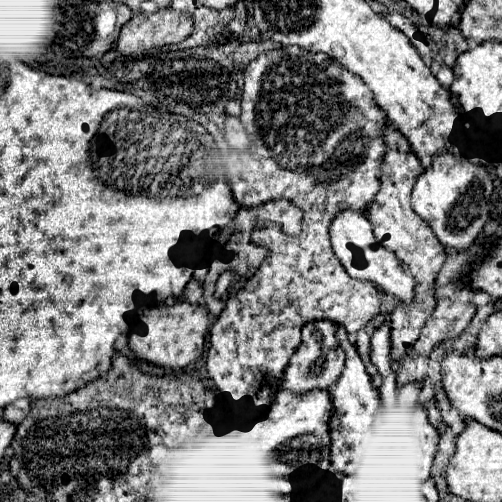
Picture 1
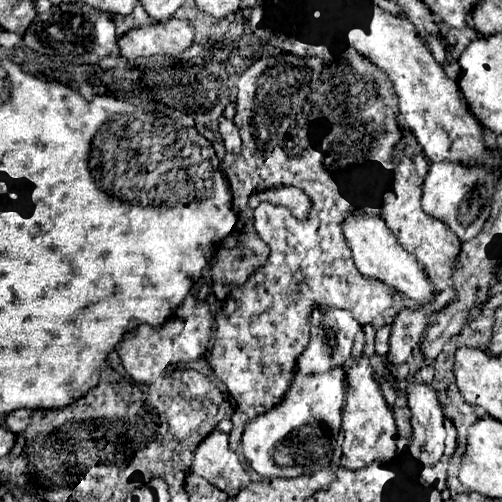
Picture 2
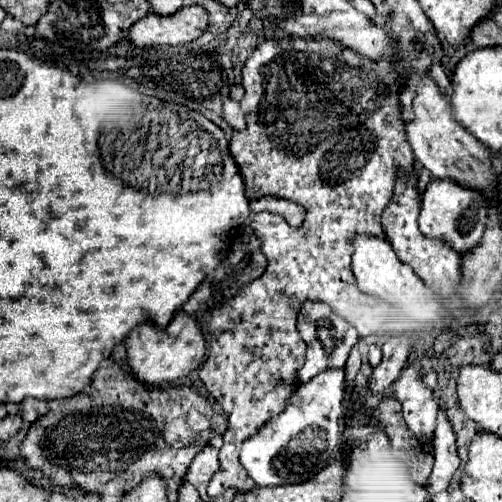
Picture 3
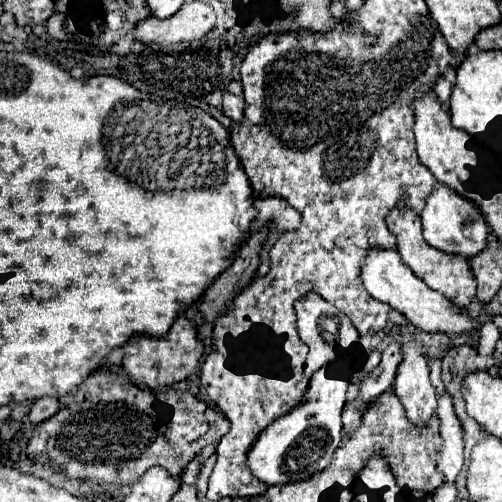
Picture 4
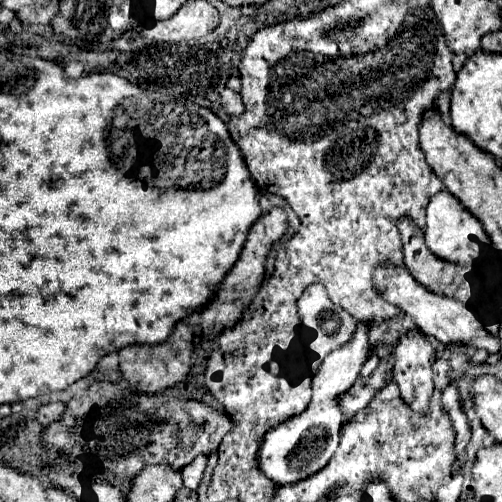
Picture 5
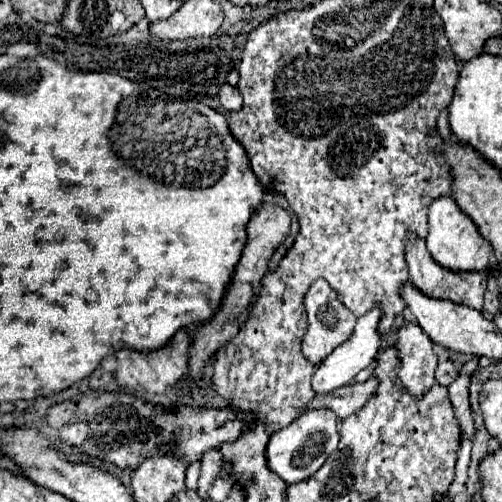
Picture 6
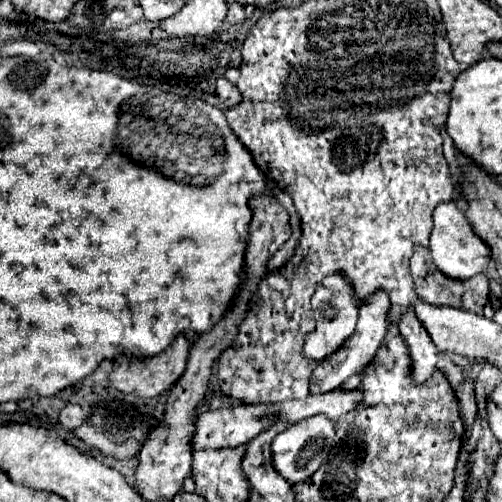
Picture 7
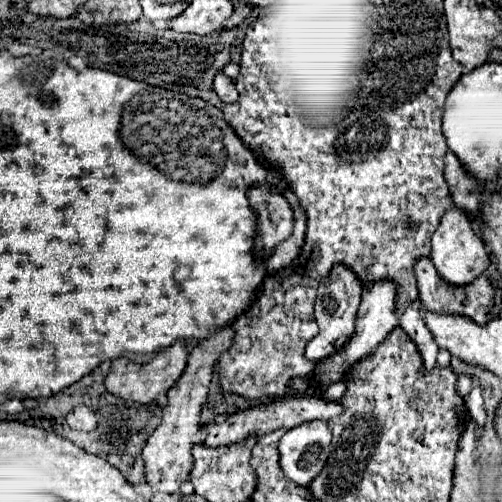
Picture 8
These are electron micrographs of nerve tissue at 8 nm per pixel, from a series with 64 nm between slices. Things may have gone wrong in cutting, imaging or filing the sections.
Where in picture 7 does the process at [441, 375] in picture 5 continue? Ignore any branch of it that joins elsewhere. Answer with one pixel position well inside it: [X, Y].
[456, 375]

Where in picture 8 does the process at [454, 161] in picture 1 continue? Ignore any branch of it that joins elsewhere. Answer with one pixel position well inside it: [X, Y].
[459, 256]

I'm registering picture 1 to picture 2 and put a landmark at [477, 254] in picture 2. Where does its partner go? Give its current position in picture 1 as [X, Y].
[471, 265]

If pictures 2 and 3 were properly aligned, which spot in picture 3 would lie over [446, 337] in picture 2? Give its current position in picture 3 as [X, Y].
[440, 348]

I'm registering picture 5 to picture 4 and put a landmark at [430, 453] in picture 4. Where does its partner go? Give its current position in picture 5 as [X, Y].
[430, 453]

